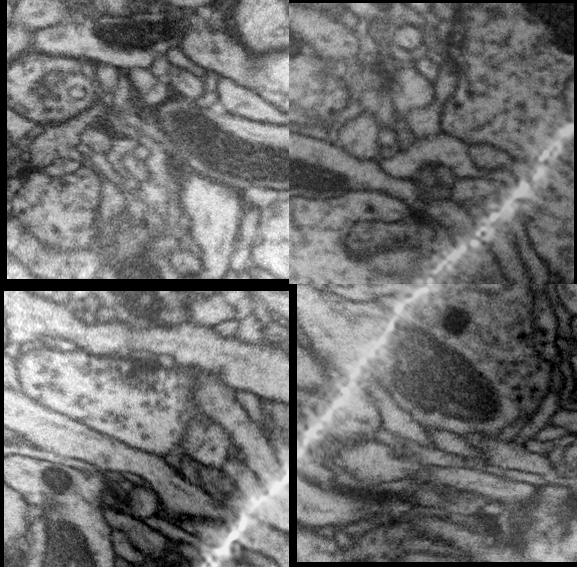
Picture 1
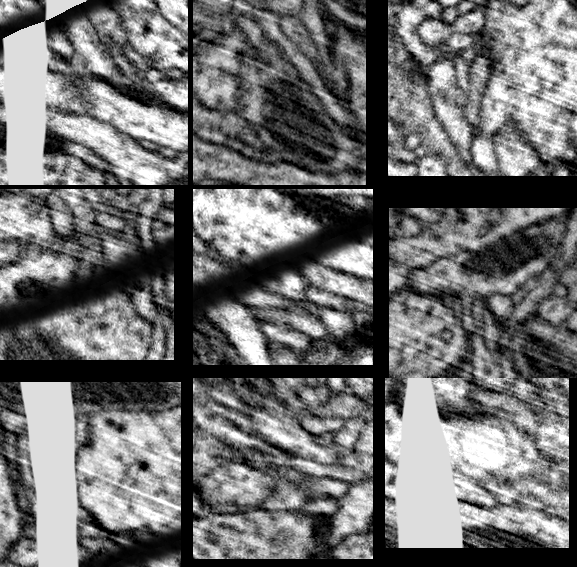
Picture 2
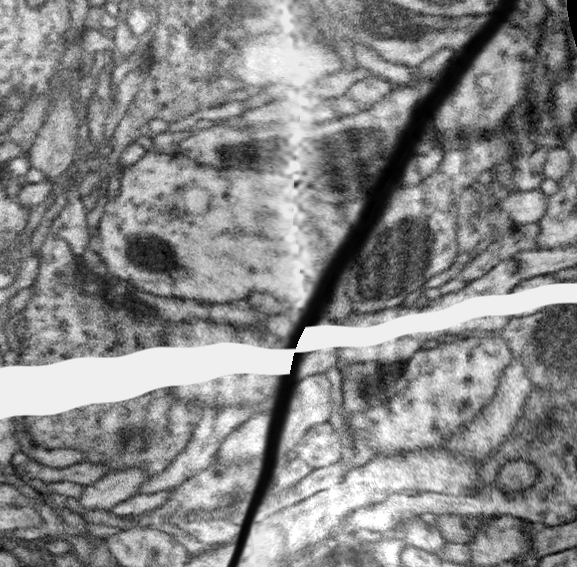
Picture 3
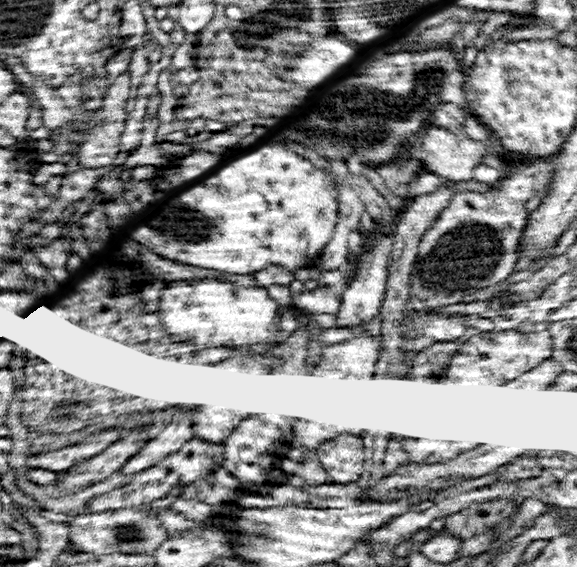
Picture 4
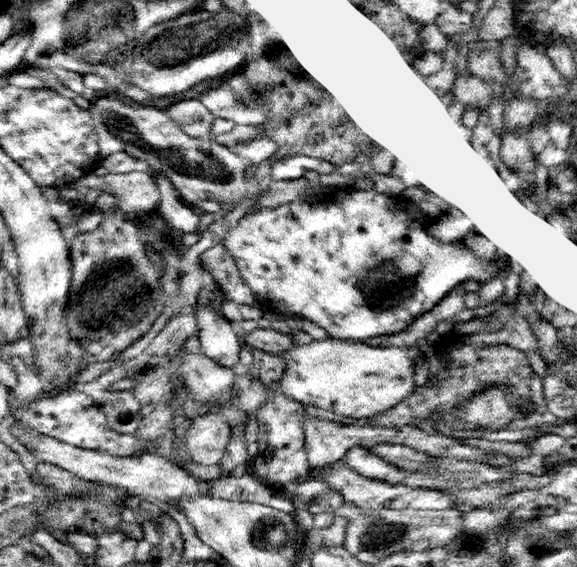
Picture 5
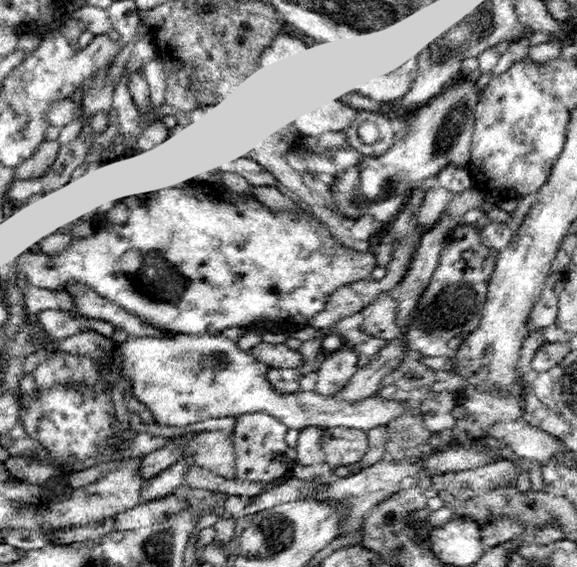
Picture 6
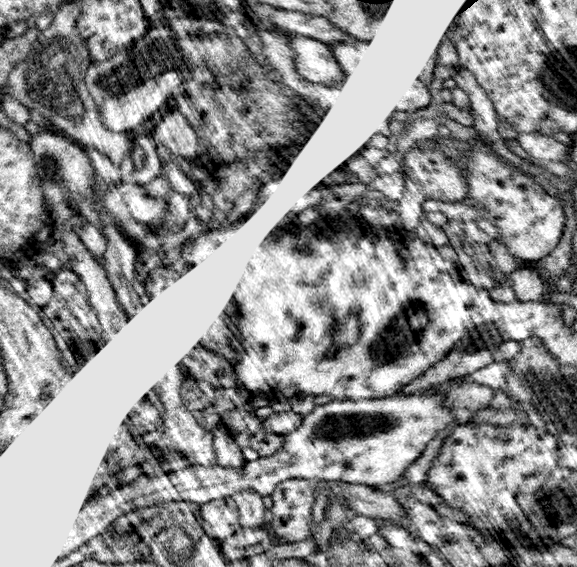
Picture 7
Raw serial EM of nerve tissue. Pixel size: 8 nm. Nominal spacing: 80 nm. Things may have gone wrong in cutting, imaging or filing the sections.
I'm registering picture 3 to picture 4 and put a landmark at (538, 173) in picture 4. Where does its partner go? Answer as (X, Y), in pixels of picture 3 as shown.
(470, 160)

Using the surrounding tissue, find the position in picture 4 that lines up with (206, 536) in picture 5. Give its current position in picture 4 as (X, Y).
(339, 547)

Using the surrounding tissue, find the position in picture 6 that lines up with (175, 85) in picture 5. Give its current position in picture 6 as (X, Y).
(386, 91)

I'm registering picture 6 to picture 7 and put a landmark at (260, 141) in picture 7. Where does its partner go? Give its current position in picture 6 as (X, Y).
(208, 63)

